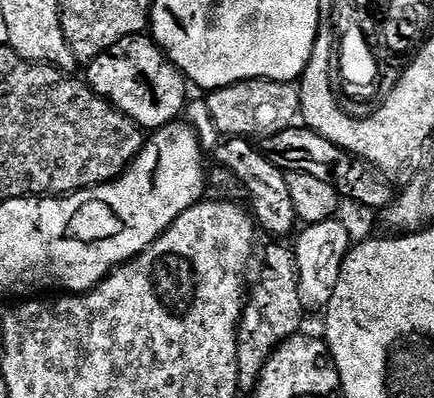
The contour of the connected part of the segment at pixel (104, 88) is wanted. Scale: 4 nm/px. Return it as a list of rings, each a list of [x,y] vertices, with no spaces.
[[[106,52],[88,63],[86,70],[89,71],[83,75],[83,78],[89,89],[97,97],[108,102],[114,110],[124,114],[126,118],[130,118],[137,123],[138,127],[144,128],[146,131],[148,131],[147,129],[157,130],[160,126],[165,125],[168,127],[174,121],[172,118],[176,116],[177,110],[181,110],[185,106],[184,90],[186,83],[184,81],[175,83],[173,99],[170,102],[164,102],[163,99],[157,98],[157,90],[153,87],[148,72],[135,59],[117,53]]]

